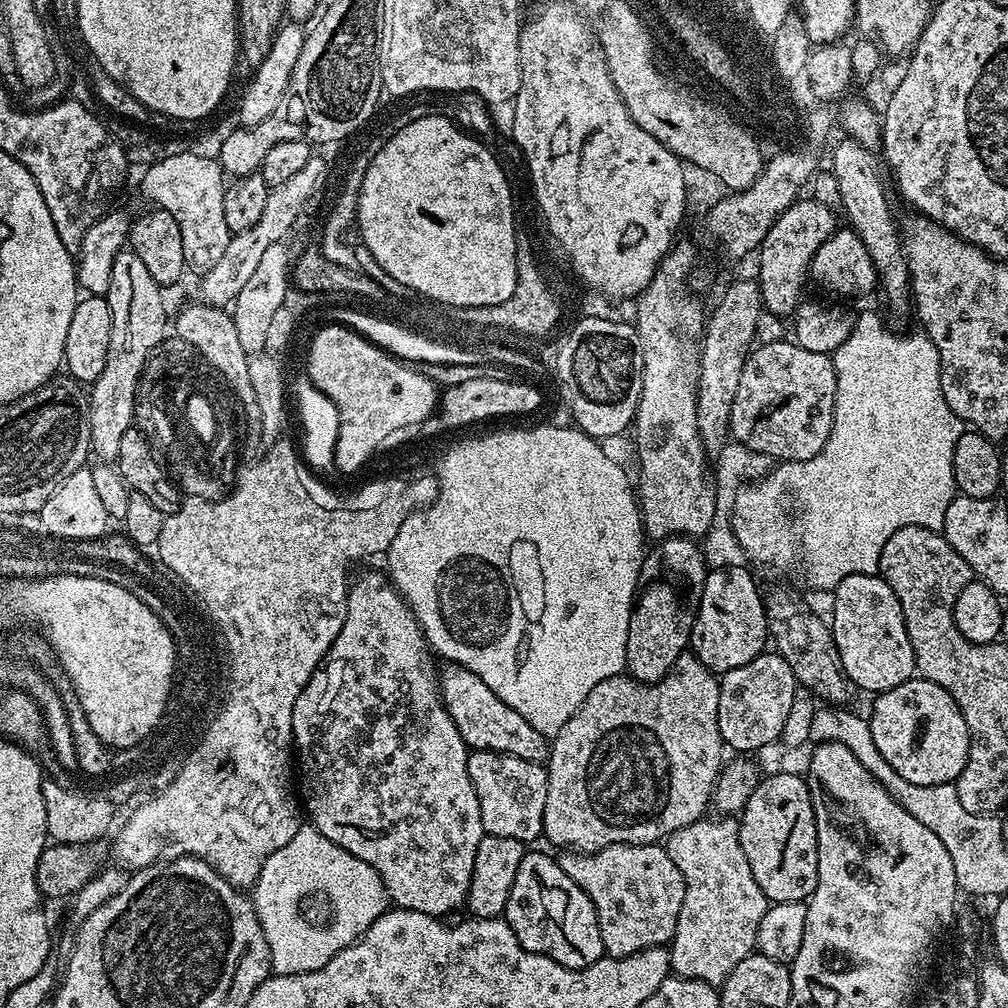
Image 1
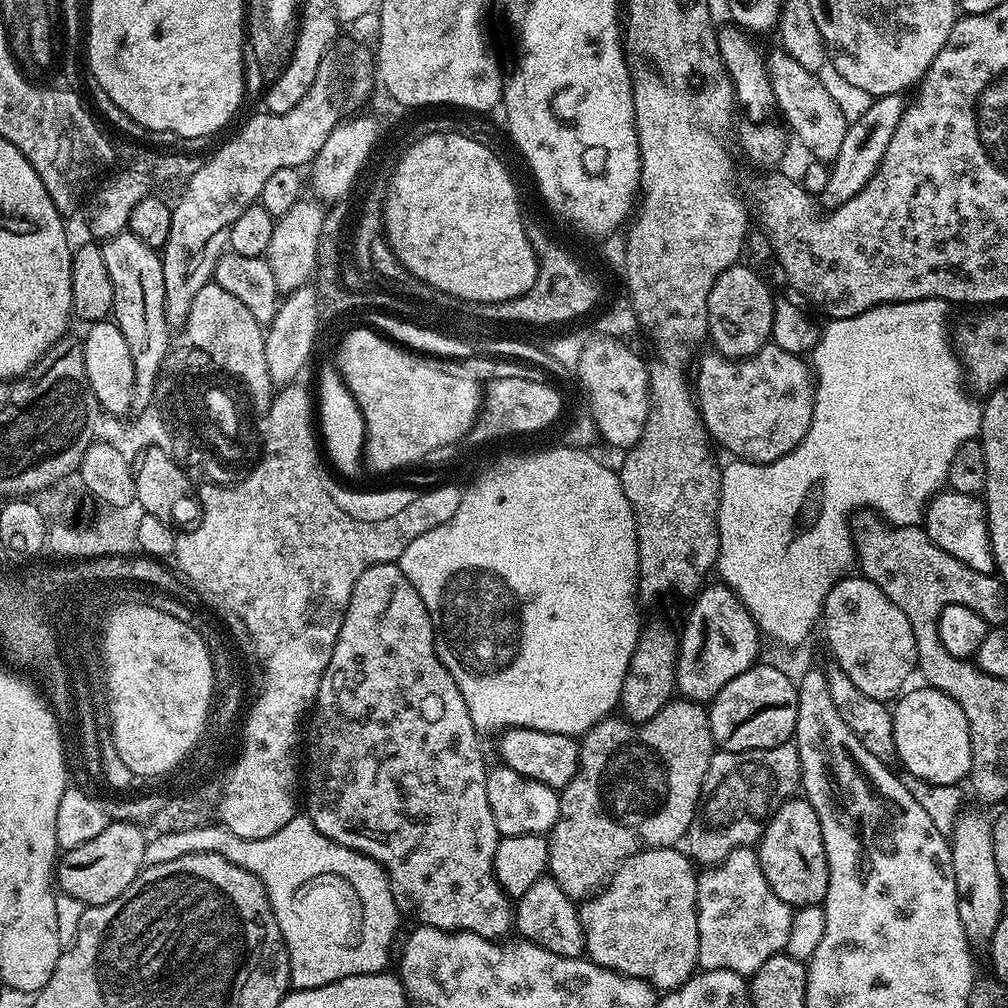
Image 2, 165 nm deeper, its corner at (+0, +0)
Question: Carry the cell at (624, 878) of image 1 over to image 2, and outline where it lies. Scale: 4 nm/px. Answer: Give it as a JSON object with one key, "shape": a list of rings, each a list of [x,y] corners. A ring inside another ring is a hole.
{"shape":[[[676,846],[647,848],[629,856],[595,896],[579,905],[587,959],[623,976],[645,980],[661,993],[682,986],[700,963],[697,875],[693,861]]]}

